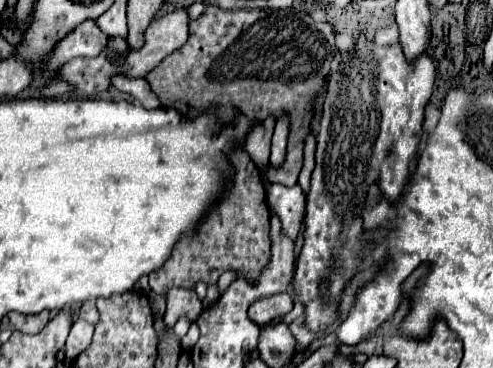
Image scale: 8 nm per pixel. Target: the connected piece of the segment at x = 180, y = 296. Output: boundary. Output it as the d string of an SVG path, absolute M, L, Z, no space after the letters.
M171 287L167 291L167 311L163 315L165 327L173 329L179 317L189 317L195 321L201 313L201 299L197 297L195 289L181 289L181 287Z

